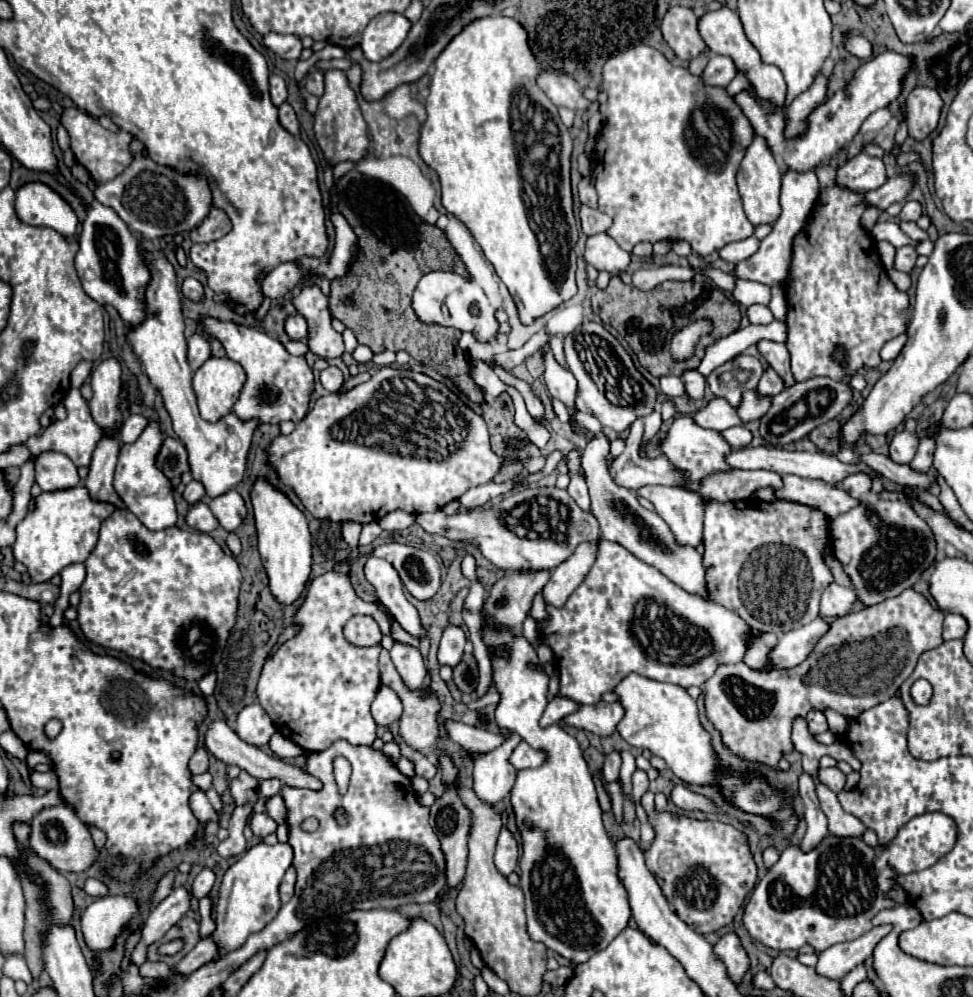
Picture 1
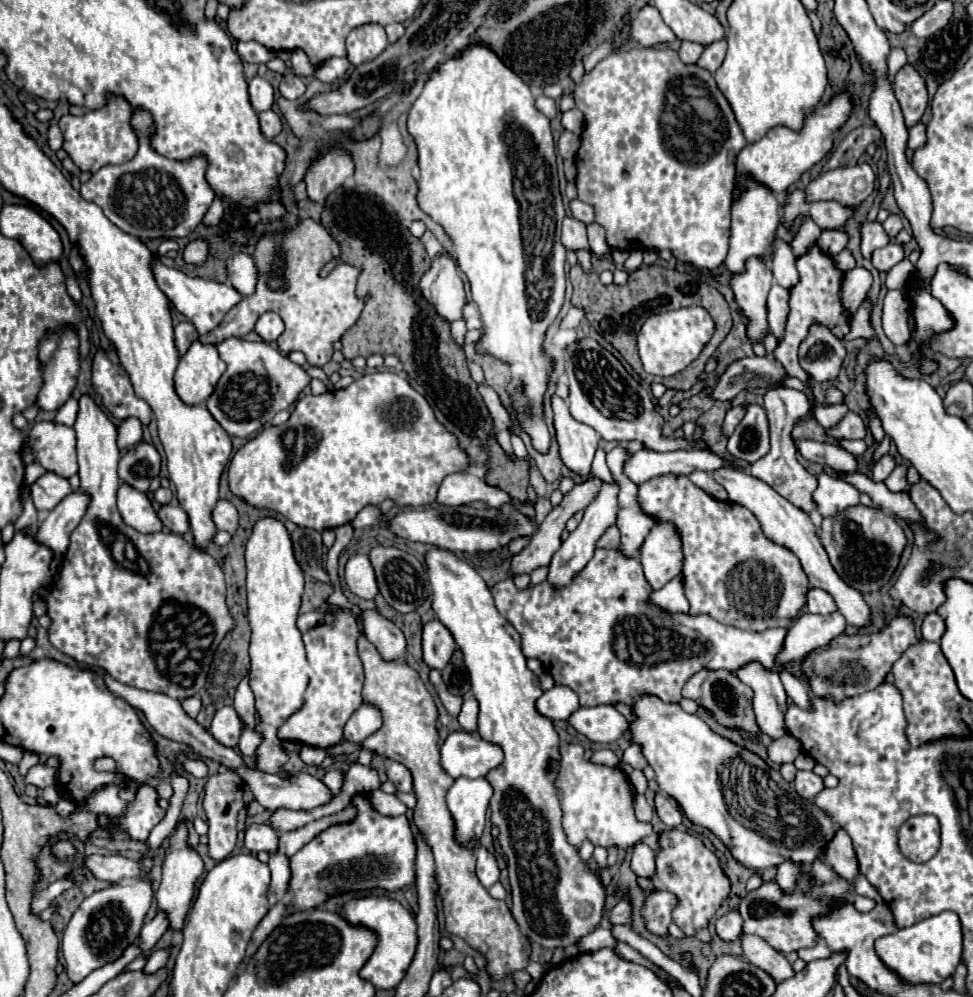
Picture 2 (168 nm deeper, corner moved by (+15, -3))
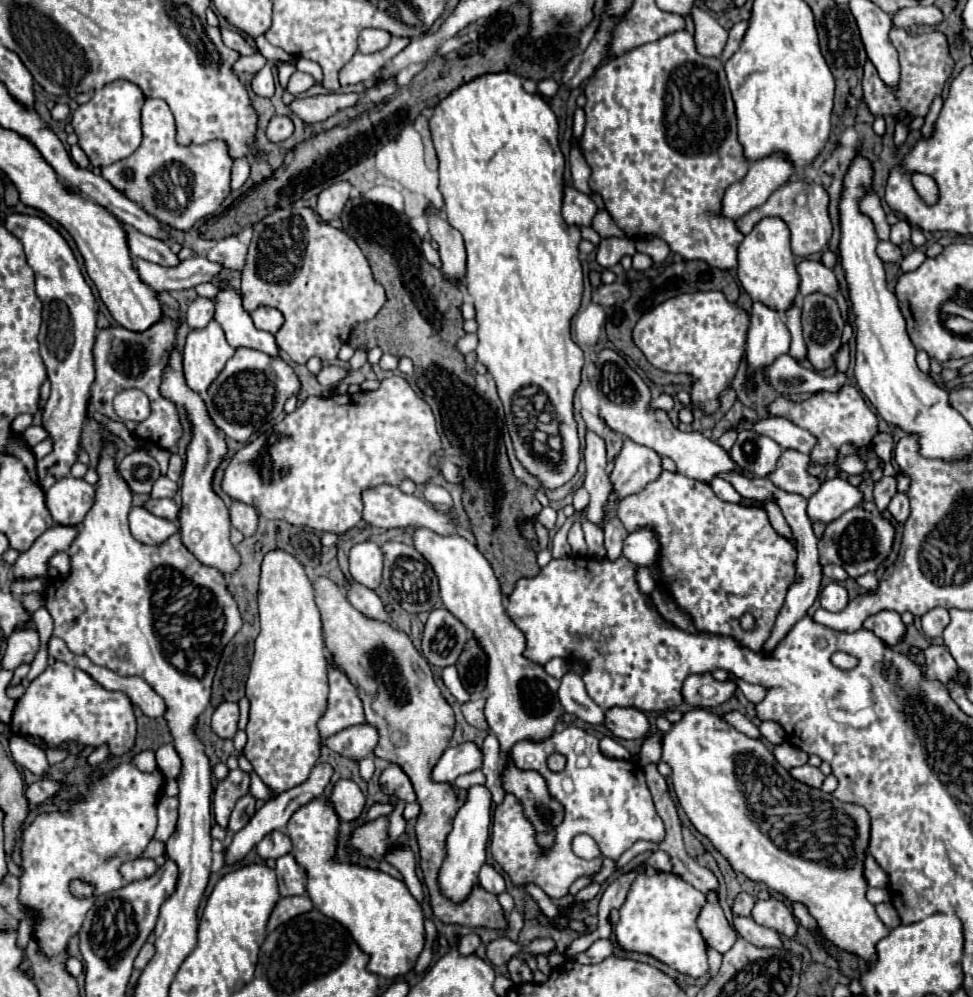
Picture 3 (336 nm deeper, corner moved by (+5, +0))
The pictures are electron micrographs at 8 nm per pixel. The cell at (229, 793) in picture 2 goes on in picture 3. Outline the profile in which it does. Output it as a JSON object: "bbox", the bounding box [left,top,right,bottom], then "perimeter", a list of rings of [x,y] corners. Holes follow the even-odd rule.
{"bbox":[214,768,250,828],"perimeter":[[[236,768],[236,770],[230,770],[228,776],[224,780],[218,782],[216,790],[214,790],[214,816],[216,816],[216,822],[220,824],[220,828],[228,828],[228,820],[230,820],[230,814],[236,806],[236,802],[246,796],[250,790],[250,774]]]}

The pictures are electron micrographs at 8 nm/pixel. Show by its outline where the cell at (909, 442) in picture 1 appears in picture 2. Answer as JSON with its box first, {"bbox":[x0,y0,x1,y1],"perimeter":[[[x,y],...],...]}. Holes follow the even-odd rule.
{"bbox":[872,455,896,481],"perimeter":[[[890,455],[882,457],[874,467],[872,467],[872,481],[886,481],[886,477],[892,473],[892,469],[896,467],[894,459]]]}

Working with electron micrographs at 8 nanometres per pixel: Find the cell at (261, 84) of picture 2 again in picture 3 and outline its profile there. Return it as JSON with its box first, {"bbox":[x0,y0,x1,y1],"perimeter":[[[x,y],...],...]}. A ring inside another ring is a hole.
{"bbox":[252,64,274,98],"perimeter":[[[266,64],[252,80],[252,90],[262,96],[262,98],[272,98],[274,96],[274,78],[272,78],[272,72],[270,72],[270,64]]]}

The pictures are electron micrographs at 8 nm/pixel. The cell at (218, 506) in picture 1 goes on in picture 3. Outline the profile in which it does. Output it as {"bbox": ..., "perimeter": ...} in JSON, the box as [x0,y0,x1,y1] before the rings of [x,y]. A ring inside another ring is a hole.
{"bbox":[230,500,258,536],"perimeter":[[[234,500],[230,506],[230,520],[232,520],[232,526],[238,528],[244,536],[252,536],[258,524],[258,512],[254,506]]]}

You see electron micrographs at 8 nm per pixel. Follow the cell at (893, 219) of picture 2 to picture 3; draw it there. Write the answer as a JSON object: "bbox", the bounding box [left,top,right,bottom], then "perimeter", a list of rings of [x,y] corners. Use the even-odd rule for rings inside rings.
{"bbox":[890,220,910,244],"perimeter":[[[898,220],[894,226],[892,226],[892,234],[890,234],[890,242],[894,244],[902,244],[910,240],[910,224],[906,220]]]}

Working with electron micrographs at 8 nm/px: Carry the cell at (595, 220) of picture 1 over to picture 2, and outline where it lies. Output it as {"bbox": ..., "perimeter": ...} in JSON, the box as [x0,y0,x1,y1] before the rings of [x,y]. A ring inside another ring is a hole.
{"bbox":[588,223,610,259],"perimeter":[[[598,223],[588,225],[588,243],[590,243],[590,251],[592,255],[596,255],[598,259],[608,259],[610,257],[610,247],[606,243],[606,235],[604,229]]]}

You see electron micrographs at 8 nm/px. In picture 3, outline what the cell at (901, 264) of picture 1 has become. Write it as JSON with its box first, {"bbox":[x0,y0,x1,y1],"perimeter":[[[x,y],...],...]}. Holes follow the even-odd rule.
{"bbox":[878,242,902,262],"perimeter":[[[878,242],[878,256],[882,262],[900,262],[902,260],[902,250],[900,246],[892,242]]]}

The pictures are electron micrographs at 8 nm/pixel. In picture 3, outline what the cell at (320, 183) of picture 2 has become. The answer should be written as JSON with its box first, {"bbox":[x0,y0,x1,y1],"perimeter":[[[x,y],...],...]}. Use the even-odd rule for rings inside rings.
{"bbox":[316,180,350,222],"perimeter":[[[342,180],[342,182],[334,182],[332,186],[328,186],[326,190],[322,190],[318,194],[318,206],[316,212],[320,214],[320,218],[324,222],[330,222],[336,214],[342,212],[342,206],[346,204],[346,200],[350,198],[350,182]]]}

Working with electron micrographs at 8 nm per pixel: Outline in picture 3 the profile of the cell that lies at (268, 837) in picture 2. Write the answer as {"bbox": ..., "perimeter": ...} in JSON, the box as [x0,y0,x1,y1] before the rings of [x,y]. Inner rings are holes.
{"bbox":[256,830,292,860],"perimeter":[[[274,830],[270,834],[266,834],[258,844],[256,844],[256,852],[260,854],[262,860],[268,858],[280,858],[282,854],[292,852],[292,840],[286,832]]]}

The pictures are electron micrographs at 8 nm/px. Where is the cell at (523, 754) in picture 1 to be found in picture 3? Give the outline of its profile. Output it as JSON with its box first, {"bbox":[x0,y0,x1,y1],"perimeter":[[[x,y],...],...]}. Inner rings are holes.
{"bbox":[432,742,482,782],"perimeter":[[[464,742],[460,746],[450,746],[444,750],[442,758],[432,770],[432,780],[436,782],[454,782],[460,774],[474,772],[482,768],[482,750],[474,742]]]}

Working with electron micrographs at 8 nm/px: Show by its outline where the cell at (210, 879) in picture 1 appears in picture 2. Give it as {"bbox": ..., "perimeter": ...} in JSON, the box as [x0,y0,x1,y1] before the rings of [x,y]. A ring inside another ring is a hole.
{"bbox":[138,913,168,953],"perimeter":[[[158,913],[150,923],[144,923],[140,931],[140,939],[138,939],[140,951],[148,953],[158,943],[158,939],[164,935],[166,929],[168,929],[168,919],[164,913]]]}

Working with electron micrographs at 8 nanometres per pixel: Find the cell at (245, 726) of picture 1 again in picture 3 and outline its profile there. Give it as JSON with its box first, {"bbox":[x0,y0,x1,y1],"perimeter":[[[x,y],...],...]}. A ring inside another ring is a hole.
{"bbox":[212,702,238,738],"perimeter":[[[222,702],[214,716],[212,716],[212,730],[220,738],[234,738],[238,732],[238,704],[236,702]]]}

